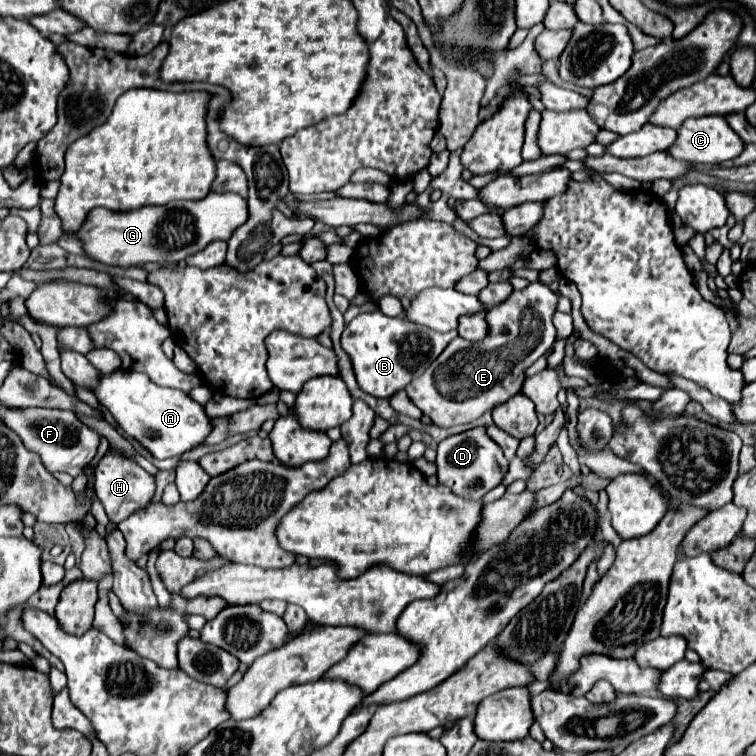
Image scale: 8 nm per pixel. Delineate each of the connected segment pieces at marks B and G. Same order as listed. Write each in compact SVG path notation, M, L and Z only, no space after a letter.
M380 310L356 316L342 332L340 344L350 356L358 386L378 398L390 398L394 392L406 388L414 378L422 376L424 370L442 354L452 338L458 334L440 334L432 328L424 328L408 320L406 316L386 316Z
M210 192L202 200L176 200L172 204L164 204L164 206L144 206L136 212L112 212L106 208L94 208L92 212L88 212L84 224L76 232L76 238L80 240L88 258L102 262L106 266L132 268L132 266L152 264L152 262L154 264L176 264L200 250L204 250L214 240L228 240L232 236L234 228L244 224L246 218L248 218L248 206L240 194Z

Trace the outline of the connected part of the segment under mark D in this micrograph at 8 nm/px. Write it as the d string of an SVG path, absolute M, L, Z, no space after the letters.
M486 426L470 428L466 432L454 434L438 444L438 482L452 488L458 496L472 496L480 500L488 490L498 486L508 470L508 460L504 458L502 448L488 436Z

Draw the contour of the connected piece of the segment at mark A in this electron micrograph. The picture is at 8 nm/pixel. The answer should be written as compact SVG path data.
M118 370L112 374L102 374L102 384L94 390L94 394L100 404L112 412L122 430L136 438L158 460L182 456L184 452L202 446L214 428L202 404L194 402L188 394L176 388L162 388L152 384L152 380L140 372Z

